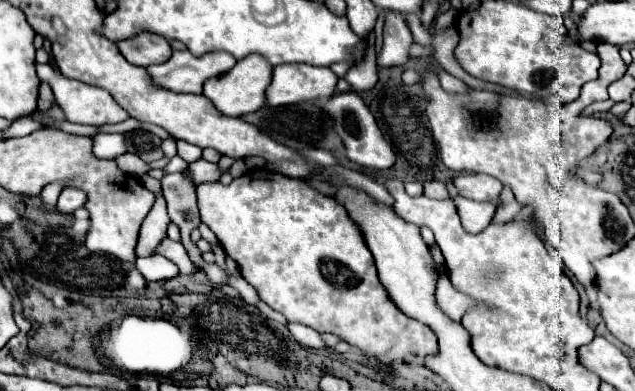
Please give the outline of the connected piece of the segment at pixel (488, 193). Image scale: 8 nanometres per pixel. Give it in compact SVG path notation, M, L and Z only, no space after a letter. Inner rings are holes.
M459 173L453 179L455 187L459 193L467 199L475 201L493 201L499 205L499 193L501 193L501 181L489 175L479 175L479 173Z

